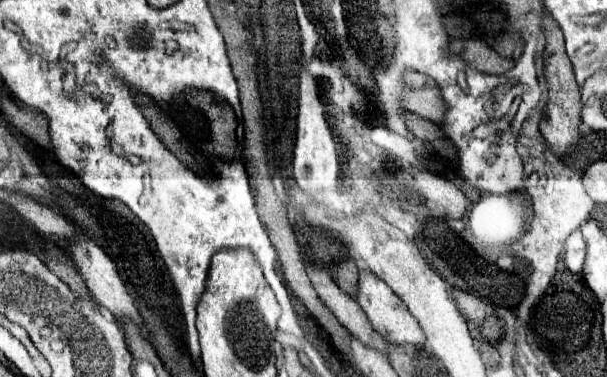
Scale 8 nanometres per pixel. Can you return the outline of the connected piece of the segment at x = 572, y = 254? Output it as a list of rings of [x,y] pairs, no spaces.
[[[575,231],[565,243],[565,265],[569,267],[571,273],[579,275],[583,271],[585,255],[587,255],[587,243],[585,243],[581,231]]]

